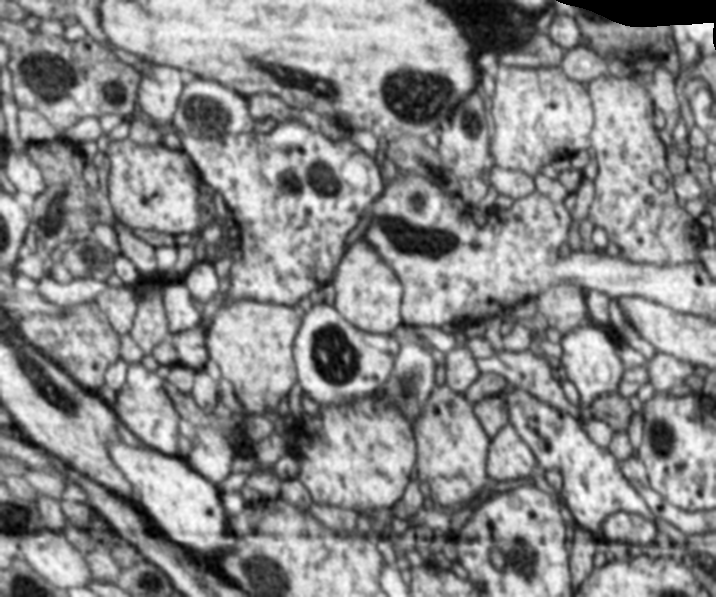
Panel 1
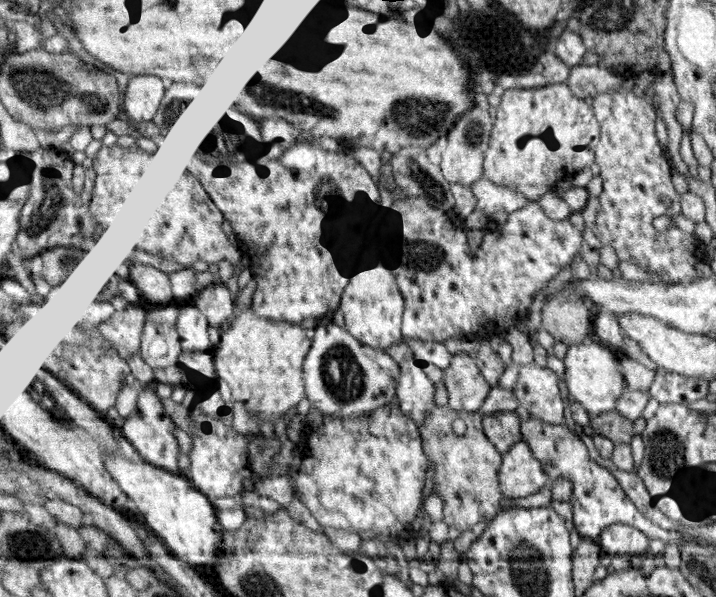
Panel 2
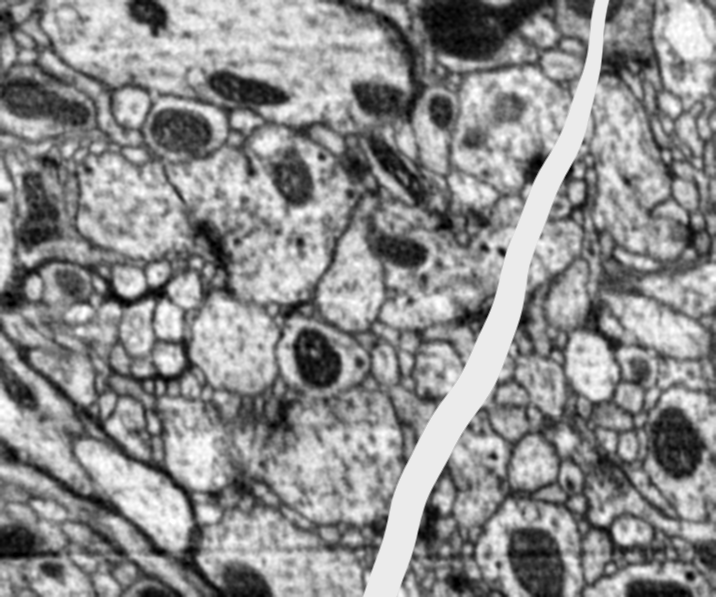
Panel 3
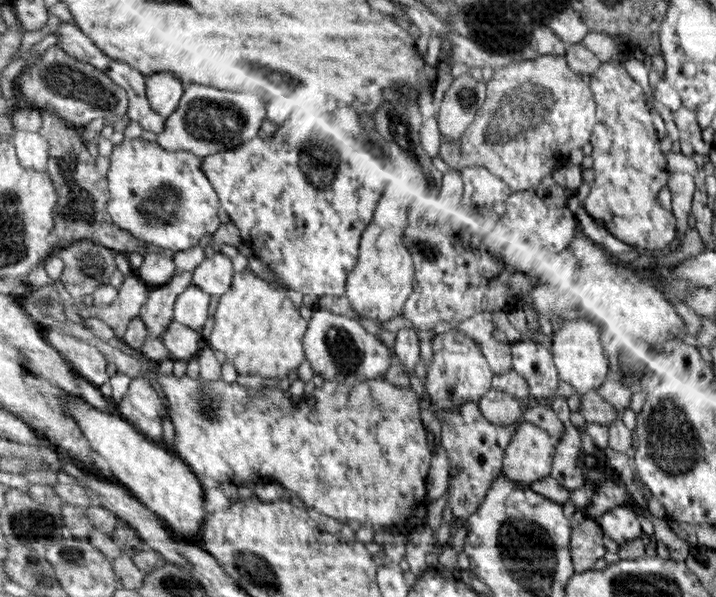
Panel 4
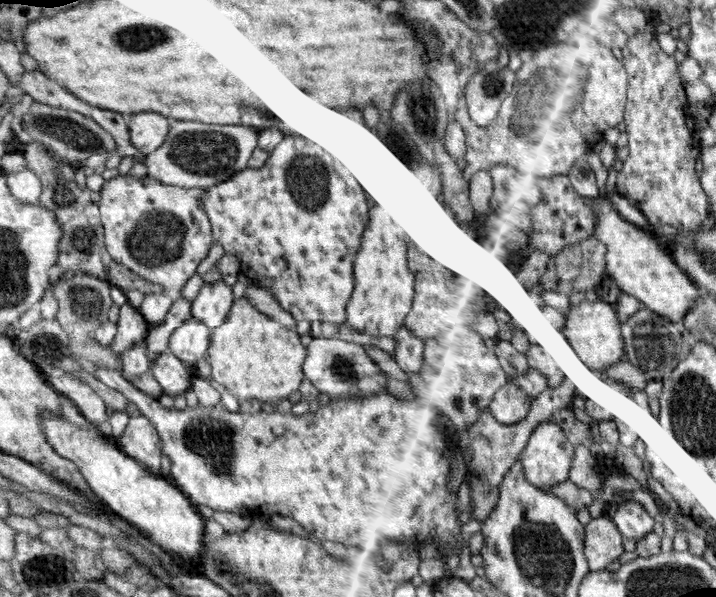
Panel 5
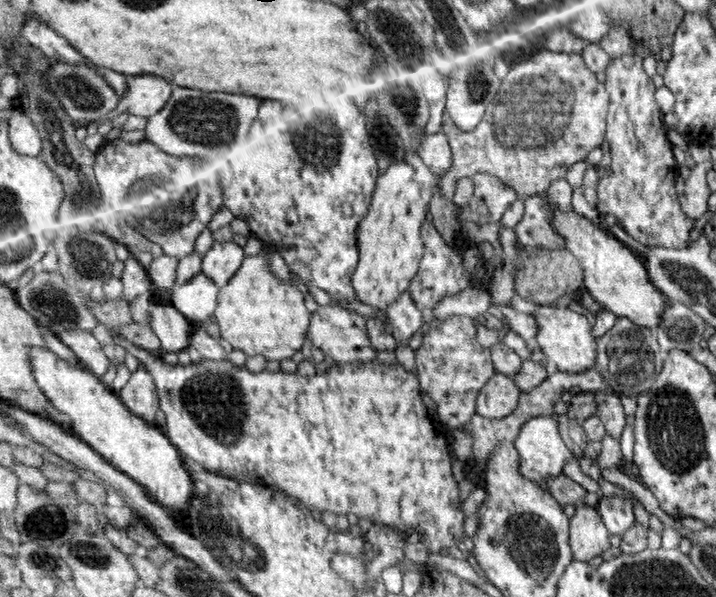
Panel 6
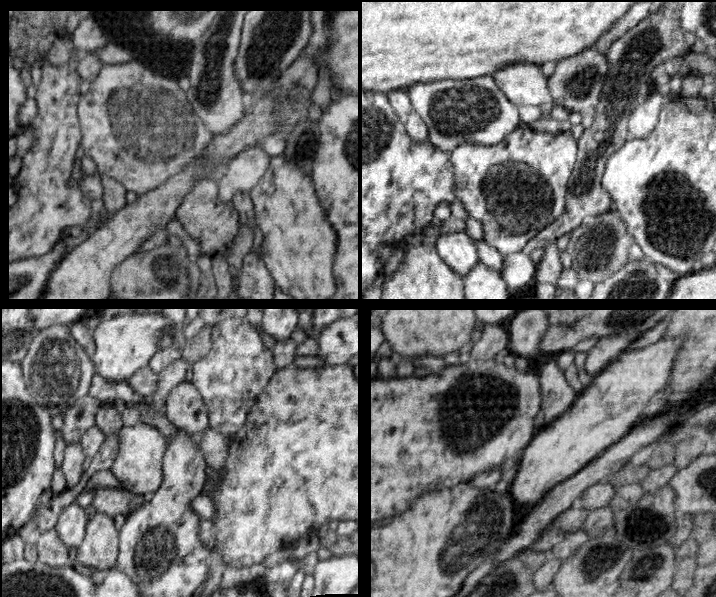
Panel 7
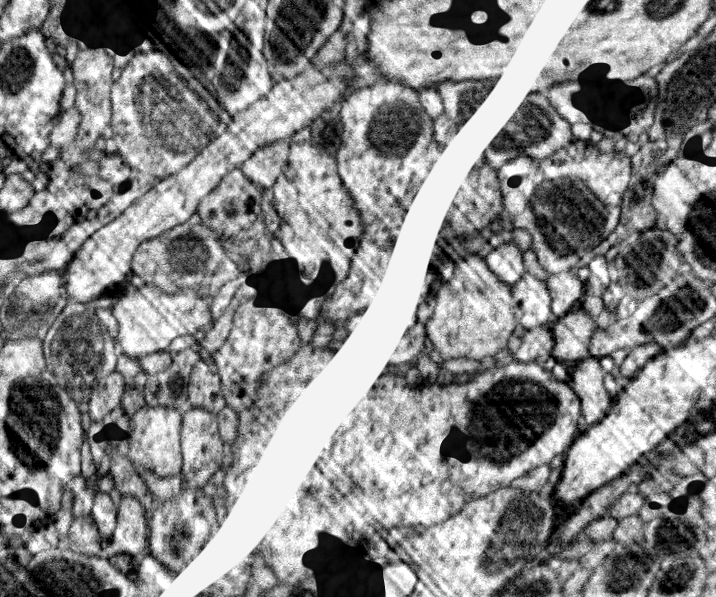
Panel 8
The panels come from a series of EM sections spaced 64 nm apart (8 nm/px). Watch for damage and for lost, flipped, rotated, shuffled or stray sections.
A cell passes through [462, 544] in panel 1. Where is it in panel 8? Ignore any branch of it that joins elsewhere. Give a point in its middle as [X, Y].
[184, 534]

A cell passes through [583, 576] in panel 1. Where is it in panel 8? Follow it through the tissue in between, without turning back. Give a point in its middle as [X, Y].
[128, 536]

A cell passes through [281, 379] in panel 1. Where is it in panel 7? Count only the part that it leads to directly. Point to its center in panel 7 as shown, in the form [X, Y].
[430, 314]

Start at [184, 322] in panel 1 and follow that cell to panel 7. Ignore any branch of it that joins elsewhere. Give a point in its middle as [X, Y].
[483, 291]

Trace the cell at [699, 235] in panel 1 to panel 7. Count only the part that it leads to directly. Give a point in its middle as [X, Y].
[45, 208]

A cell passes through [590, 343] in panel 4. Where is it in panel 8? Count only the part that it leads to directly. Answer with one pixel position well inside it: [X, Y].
[146, 320]

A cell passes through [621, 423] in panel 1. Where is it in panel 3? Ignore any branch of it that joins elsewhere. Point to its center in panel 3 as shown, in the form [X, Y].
[608, 415]

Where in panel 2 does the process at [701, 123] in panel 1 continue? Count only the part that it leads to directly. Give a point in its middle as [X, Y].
[698, 33]

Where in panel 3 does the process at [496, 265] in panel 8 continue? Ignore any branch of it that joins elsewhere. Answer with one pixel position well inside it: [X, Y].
[186, 290]

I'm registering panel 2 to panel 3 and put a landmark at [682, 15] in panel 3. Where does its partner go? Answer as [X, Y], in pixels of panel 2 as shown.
[695, 26]

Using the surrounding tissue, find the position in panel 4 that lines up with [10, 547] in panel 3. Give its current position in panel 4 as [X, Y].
[27, 528]

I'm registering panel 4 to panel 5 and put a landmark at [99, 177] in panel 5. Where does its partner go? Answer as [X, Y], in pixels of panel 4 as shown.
[110, 139]

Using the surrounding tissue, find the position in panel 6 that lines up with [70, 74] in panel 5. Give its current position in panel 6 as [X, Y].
[81, 27]

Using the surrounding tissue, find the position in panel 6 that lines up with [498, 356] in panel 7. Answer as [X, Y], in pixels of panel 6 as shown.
[196, 352]

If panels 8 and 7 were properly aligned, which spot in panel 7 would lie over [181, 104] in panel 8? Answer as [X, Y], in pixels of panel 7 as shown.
[154, 118]

